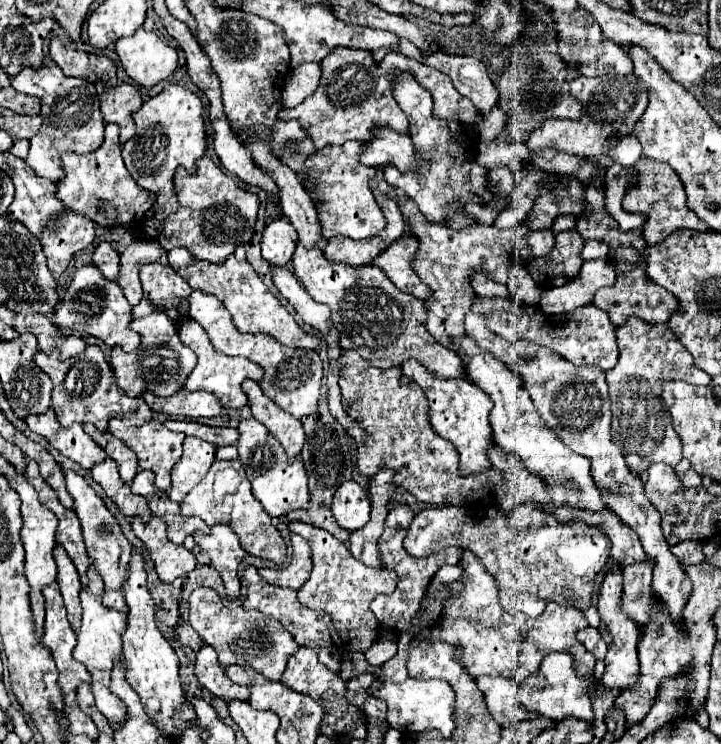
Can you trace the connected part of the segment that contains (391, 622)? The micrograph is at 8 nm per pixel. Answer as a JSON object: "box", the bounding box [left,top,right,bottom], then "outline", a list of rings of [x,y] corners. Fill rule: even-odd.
{"box":[371,504,463,632],"outline":[[[395,504],[389,514],[387,514],[387,520],[385,520],[385,530],[379,538],[379,554],[381,554],[381,560],[385,562],[385,568],[389,570],[395,570],[399,574],[399,584],[395,588],[395,592],[391,594],[383,594],[383,596],[377,596],[373,602],[371,602],[371,612],[377,616],[379,622],[395,628],[397,632],[405,632],[409,626],[411,626],[411,620],[413,616],[417,614],[419,606],[421,606],[421,600],[425,596],[425,590],[431,582],[431,578],[435,576],[435,572],[443,566],[443,564],[457,564],[461,560],[461,554],[463,554],[463,548],[445,548],[437,554],[431,554],[431,556],[425,556],[425,558],[415,558],[411,556],[405,548],[403,548],[403,538],[405,538],[405,532],[407,532],[407,526],[411,526],[415,518],[415,512],[407,506],[407,504]]]}

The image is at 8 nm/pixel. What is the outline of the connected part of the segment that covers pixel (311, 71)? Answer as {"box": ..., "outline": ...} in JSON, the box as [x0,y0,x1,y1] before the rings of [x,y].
{"box":[283,62,319,108],"outline":[[[309,62],[293,68],[283,86],[283,104],[287,108],[301,104],[305,94],[313,94],[317,82],[319,82],[319,64]]]}

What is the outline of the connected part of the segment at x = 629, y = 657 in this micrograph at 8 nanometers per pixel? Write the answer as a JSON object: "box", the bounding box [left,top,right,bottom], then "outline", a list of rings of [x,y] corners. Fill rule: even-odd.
{"box":[599,568,639,690],"outline":[[[615,568],[613,572],[609,572],[609,576],[603,580],[601,590],[599,590],[599,618],[601,618],[601,630],[607,632],[611,636],[611,644],[607,650],[607,658],[605,658],[605,672],[603,672],[603,686],[607,690],[625,690],[629,686],[635,686],[639,682],[639,662],[637,662],[637,636],[639,636],[639,628],[637,624],[633,624],[627,616],[621,614],[619,610],[619,600],[621,600],[621,568]]]}

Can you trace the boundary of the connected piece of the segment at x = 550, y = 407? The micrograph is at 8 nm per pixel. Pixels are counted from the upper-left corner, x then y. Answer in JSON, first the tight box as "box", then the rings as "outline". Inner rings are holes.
{"box":[465,312,693,630],"outline":[[[473,312],[467,314],[465,332],[477,338],[483,350],[489,350],[493,356],[503,360],[515,374],[521,374],[525,382],[525,390],[531,394],[531,400],[535,402],[539,414],[545,418],[545,424],[565,444],[569,444],[571,450],[591,460],[591,474],[597,486],[603,490],[603,500],[629,528],[633,528],[639,534],[639,540],[647,556],[653,560],[651,590],[665,604],[673,622],[677,622],[677,626],[683,630],[681,610],[689,600],[693,584],[689,582],[689,576],[685,574],[679,560],[673,556],[671,546],[665,542],[665,536],[659,526],[661,516],[657,514],[657,510],[653,510],[653,506],[645,498],[643,480],[625,466],[621,450],[611,440],[611,402],[609,402],[605,372],[597,370],[595,366],[573,366],[565,362],[565,358],[561,358],[559,354],[553,354],[553,350],[547,350],[543,346],[533,346],[531,342],[525,340],[509,342],[499,334],[493,334],[487,328],[487,322],[485,318],[481,318],[481,314],[473,314]]]}

